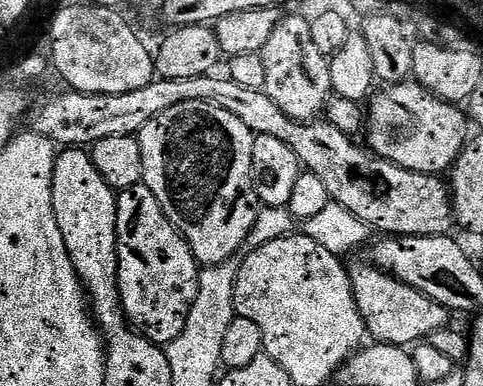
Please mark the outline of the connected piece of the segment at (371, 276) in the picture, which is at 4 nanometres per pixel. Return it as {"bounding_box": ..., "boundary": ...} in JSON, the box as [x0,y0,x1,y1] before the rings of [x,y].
{"bounding_box":[348,263,451,346],"boundary":[[[373,263],[367,265],[350,265],[348,272],[352,291],[356,299],[356,307],[366,324],[366,333],[375,342],[383,345],[413,346],[425,342],[436,331],[447,328],[451,324],[451,310],[445,309],[428,295],[416,291],[416,287],[408,287],[408,283],[398,281]]]}

